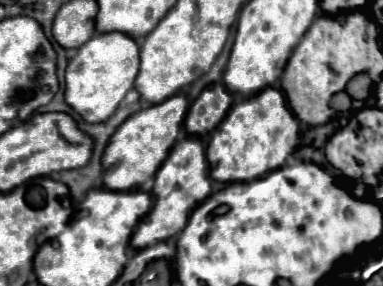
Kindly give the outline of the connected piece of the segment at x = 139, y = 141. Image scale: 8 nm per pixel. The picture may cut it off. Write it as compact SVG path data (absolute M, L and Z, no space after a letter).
M178 93L178 95L168 97L162 103L148 105L140 109L138 113L130 115L118 127L118 131L110 139L102 157L102 165L106 169L106 177L104 177L106 189L130 191L130 189L138 189L150 183L154 175L158 173L160 165L164 163L164 159L168 157L178 135L182 133L188 107L190 107L188 97L184 93Z

